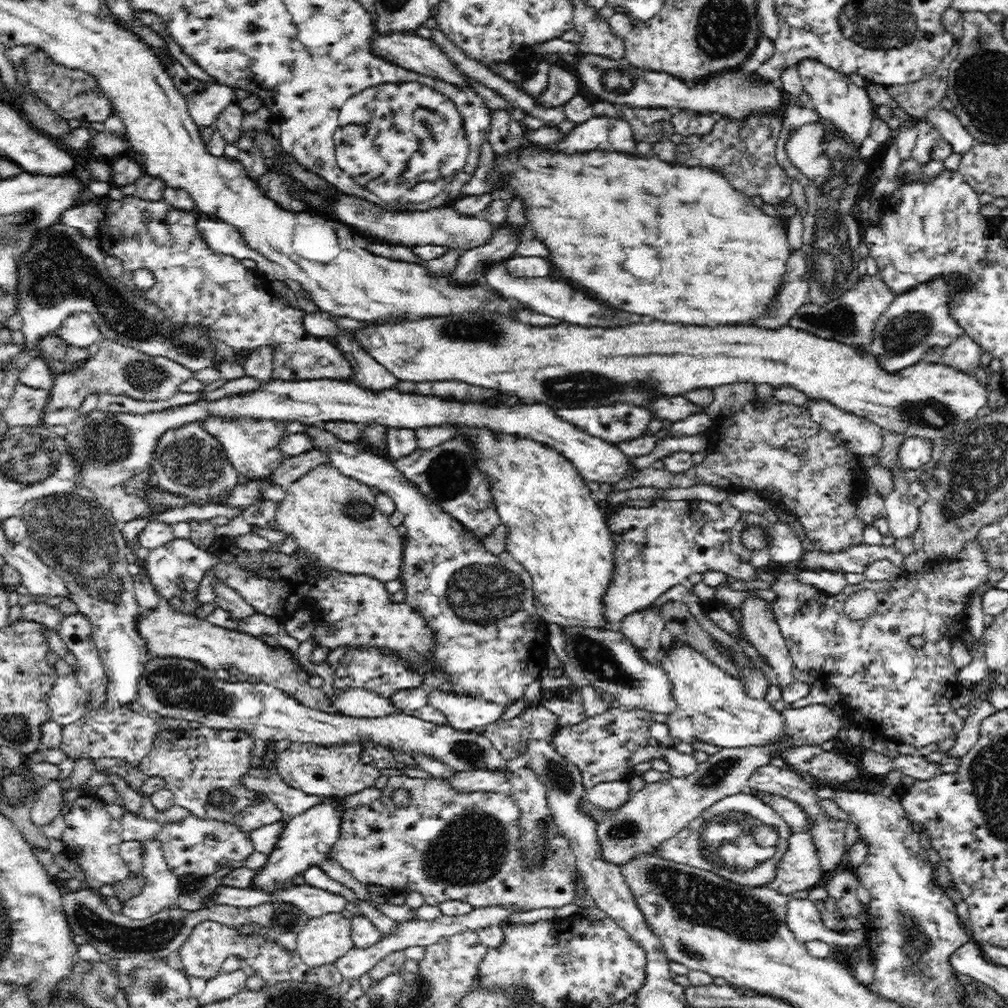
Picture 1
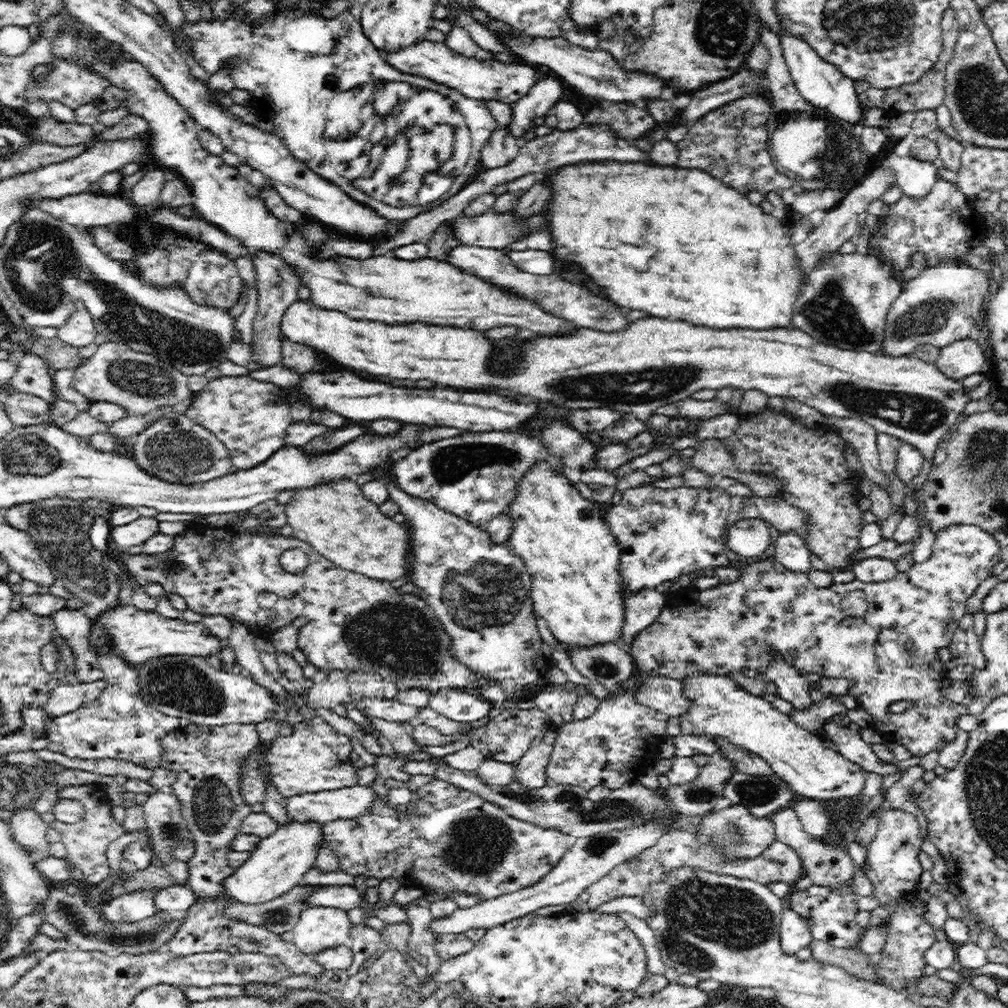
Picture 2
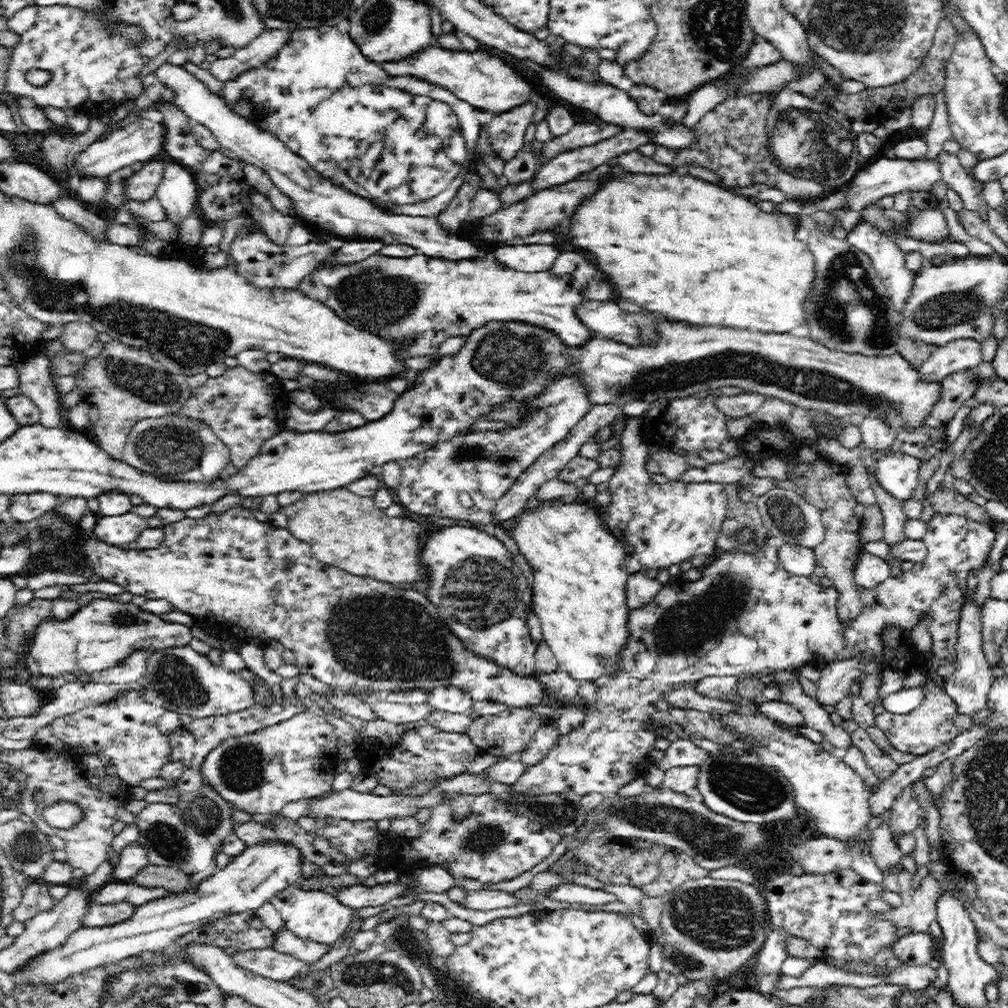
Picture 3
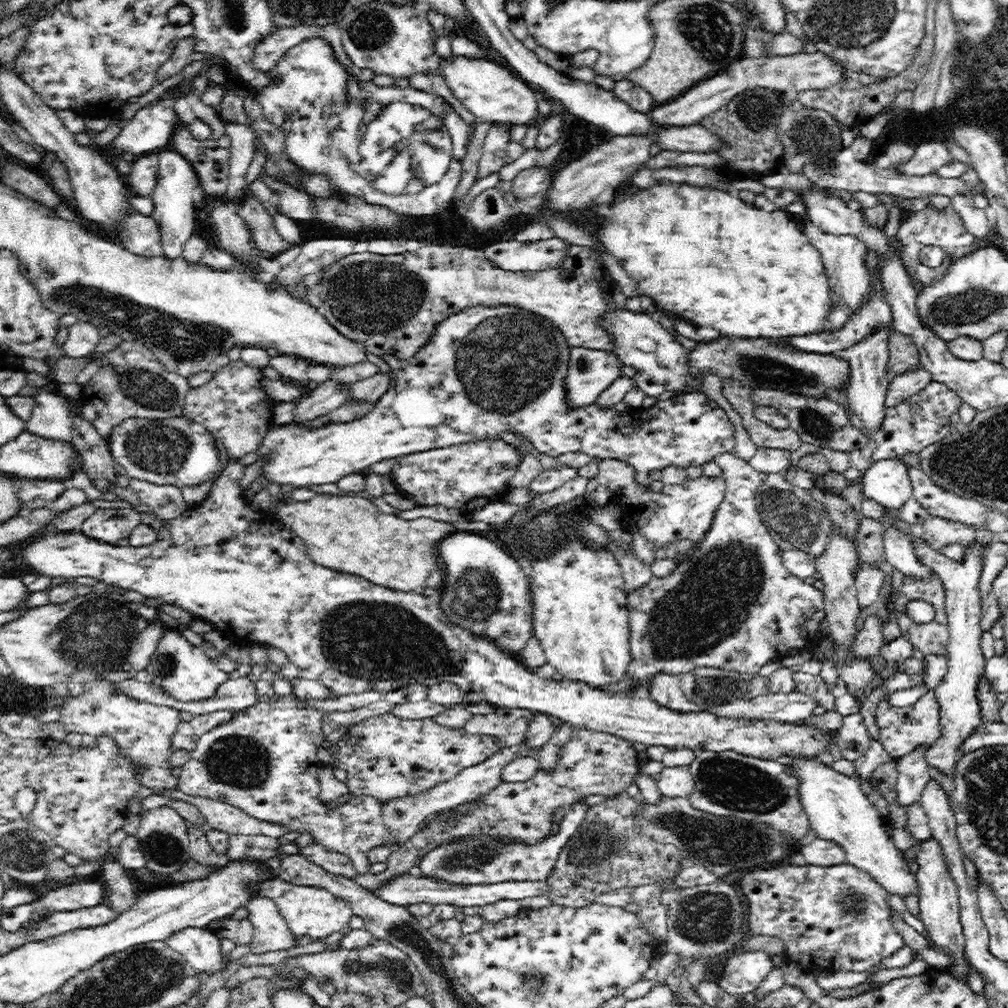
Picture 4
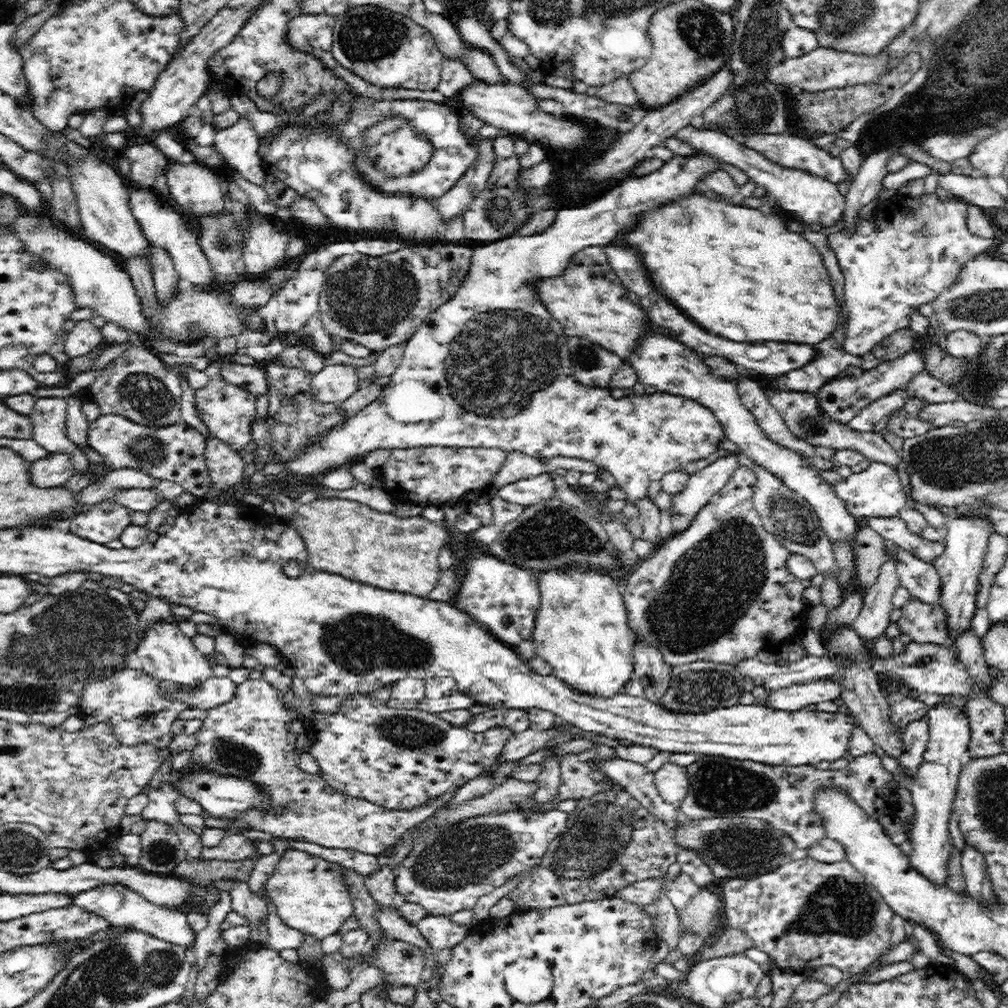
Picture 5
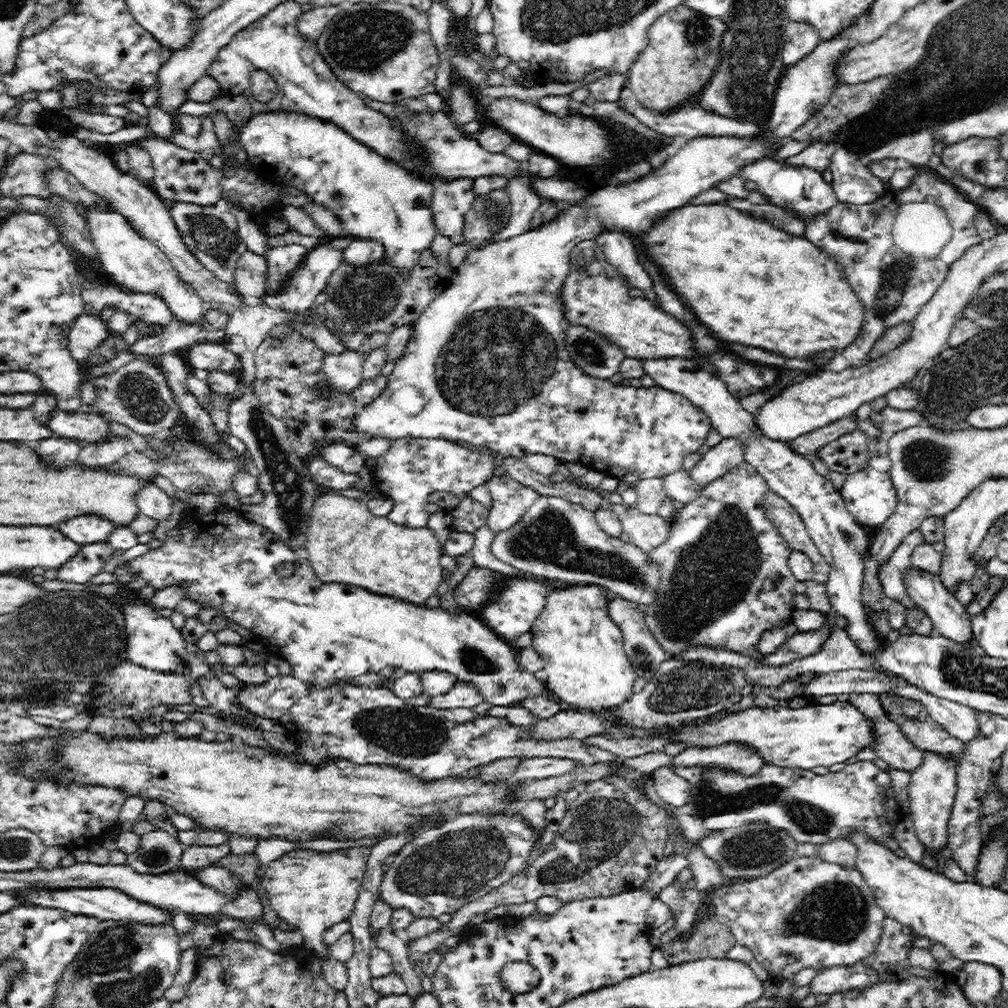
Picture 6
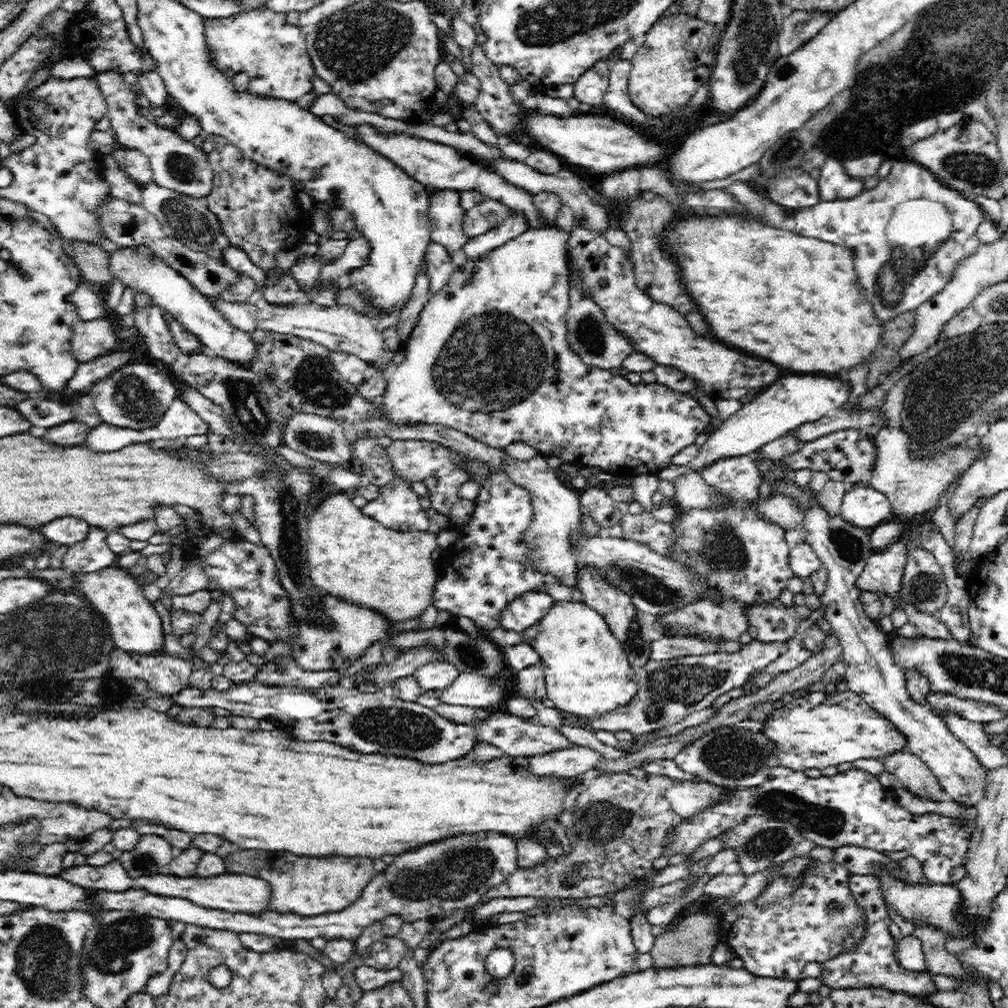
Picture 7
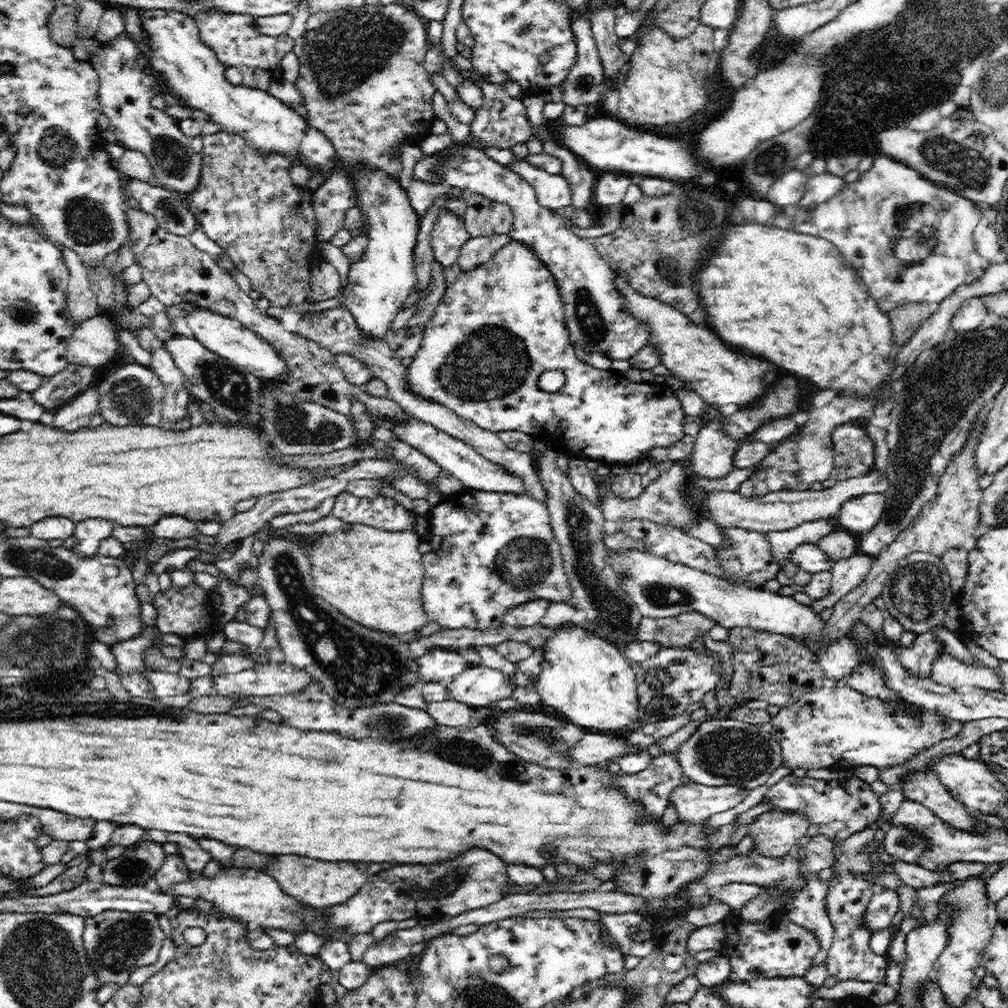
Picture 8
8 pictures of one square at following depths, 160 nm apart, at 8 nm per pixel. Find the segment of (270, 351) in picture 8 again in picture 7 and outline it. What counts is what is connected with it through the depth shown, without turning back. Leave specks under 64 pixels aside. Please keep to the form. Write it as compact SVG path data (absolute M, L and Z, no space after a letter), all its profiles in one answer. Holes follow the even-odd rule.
M128 246L110 254L110 274L122 280L126 286L130 286L129 290L150 294L156 305L172 315L172 318L176 319L184 329L198 337L206 356L218 356L229 361L238 360L238 362L254 360L252 358L255 358L258 352L254 334L243 332L232 326L187 278L168 267L166 261L158 258L156 253L152 253L147 246Z

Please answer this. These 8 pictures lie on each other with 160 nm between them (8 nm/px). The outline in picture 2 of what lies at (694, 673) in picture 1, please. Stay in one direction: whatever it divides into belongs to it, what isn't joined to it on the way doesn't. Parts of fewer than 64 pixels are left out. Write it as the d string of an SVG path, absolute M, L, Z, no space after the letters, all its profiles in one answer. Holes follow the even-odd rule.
M700 672L698 676L682 678L681 685L685 699L690 703L688 710L679 717L684 735L711 736L713 739L728 740L728 743L758 755L770 765L776 775L789 784L789 788L796 794L797 798L811 798L812 800L822 800L825 803L827 800L856 798L861 794L865 785L865 770L862 767L838 752L834 752L830 748L824 748L822 739L818 740L817 733L804 730L798 724L792 722L788 715L776 710L772 703L744 691L728 676Z

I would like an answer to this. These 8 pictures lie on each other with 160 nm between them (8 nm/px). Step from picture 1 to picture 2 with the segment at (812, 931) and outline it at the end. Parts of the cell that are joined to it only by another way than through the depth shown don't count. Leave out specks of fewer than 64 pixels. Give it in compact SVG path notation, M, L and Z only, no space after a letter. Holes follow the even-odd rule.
M788 906L785 907L781 916L780 936L785 954L796 954L814 940L810 925L802 917L802 913Z

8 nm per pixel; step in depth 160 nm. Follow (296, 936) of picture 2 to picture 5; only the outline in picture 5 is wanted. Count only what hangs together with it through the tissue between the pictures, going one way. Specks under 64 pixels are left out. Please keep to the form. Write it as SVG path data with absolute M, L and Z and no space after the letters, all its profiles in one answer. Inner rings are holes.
M292 849L281 854L275 870L261 888L284 924L322 940L334 934L353 914L353 902L342 877L342 865Z

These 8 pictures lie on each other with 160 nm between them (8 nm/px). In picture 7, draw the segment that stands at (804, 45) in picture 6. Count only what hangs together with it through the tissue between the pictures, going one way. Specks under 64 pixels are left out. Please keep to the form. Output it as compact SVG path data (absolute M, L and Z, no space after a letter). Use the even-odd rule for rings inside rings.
M795 10L786 12L778 35L778 50L781 56L788 56L811 38L814 38L835 14L832 11Z

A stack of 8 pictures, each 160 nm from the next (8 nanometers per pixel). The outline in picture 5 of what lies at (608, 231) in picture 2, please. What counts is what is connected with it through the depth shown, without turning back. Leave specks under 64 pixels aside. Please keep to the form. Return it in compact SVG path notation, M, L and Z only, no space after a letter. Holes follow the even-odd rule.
M701 192L693 193L690 197L680 196L680 198L670 200L666 204L660 204L660 206L649 210L648 213L642 214L642 220L638 224L634 224L632 230L628 234L624 234L620 240L626 242L628 246L632 246L631 250L634 250L634 255L638 257L643 267L648 270L650 278L652 278L652 282L654 282L652 286L656 286L660 294L668 296L688 318L702 324L702 328L706 328L710 334L716 334L716 336L722 336L722 338L734 340L734 342L818 344L820 340L826 340L830 336L830 332L834 332L838 326L843 324L842 306L836 302L831 278L820 252L807 238L796 234L796 230L792 234L788 234L784 230L784 220L782 218L778 218L774 214L762 214L760 208L754 209L736 205L732 200L720 196L714 199L708 198Z

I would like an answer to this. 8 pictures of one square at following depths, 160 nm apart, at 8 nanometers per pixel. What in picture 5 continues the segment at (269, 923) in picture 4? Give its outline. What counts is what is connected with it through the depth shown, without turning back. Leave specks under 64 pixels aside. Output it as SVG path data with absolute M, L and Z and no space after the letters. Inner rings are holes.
M218 879L210 885L218 885L218 889L230 894L232 910L246 917L250 927L255 929L267 921L267 906L263 897L252 893L245 881L236 879Z

